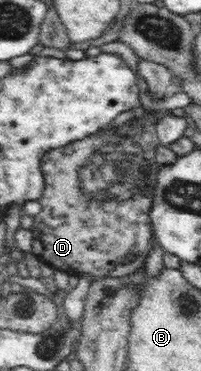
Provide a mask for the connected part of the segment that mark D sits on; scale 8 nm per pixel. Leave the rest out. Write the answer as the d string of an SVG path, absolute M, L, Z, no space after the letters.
M142 109L137 111L132 120L125 124L117 126L115 129L107 129L99 131L98 134L86 135L85 138L78 141L68 143L61 148L47 150L45 157L41 159L41 174L44 188L42 194L38 197L38 202L41 205L40 214L33 217L34 224L30 228L33 234L32 253L35 254L42 262L53 269L65 271L68 274L91 275L93 279L107 278L109 273L116 267L126 265L129 257L137 257L145 254L150 249L151 237L153 237L151 223L149 221L136 221L134 217L137 215L149 215L149 207L151 207L151 191L154 191L156 184L156 175L159 171L160 164L155 161L155 151L161 144L156 135L157 114L159 110Z

